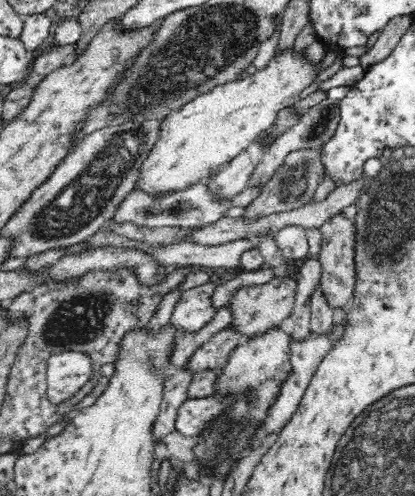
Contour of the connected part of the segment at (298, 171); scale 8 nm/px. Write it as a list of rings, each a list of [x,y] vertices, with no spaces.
[[[308,148],[308,150],[290,152],[290,155],[286,156],[283,163],[276,169],[272,178],[261,188],[259,195],[248,204],[242,218],[257,218],[258,220],[270,214],[296,210],[312,202],[314,192],[324,178],[324,163],[320,161],[322,154],[323,148],[318,148],[318,150]]]

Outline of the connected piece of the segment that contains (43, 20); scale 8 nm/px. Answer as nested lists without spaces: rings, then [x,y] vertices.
[[[32,14],[22,17],[24,28],[19,39],[24,43],[26,50],[31,53],[40,52],[50,42],[51,32],[55,25],[52,14]]]

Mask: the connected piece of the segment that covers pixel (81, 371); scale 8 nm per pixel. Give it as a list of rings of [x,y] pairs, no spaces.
[[[61,353],[47,361],[47,398],[52,404],[68,400],[91,375],[91,360],[83,353]]]

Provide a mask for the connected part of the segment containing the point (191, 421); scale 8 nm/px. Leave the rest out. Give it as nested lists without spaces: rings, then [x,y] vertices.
[[[213,394],[204,398],[188,398],[178,408],[174,426],[184,436],[196,436],[202,433],[214,418],[228,412],[232,402],[232,395]]]

